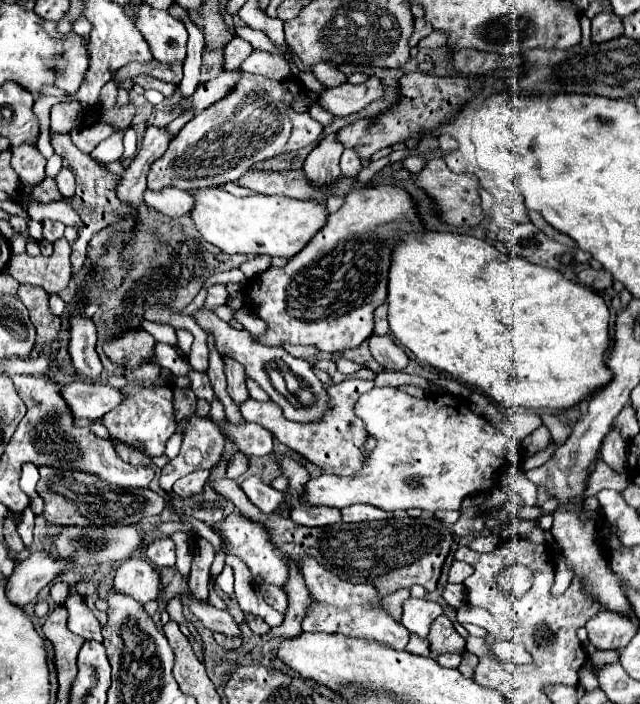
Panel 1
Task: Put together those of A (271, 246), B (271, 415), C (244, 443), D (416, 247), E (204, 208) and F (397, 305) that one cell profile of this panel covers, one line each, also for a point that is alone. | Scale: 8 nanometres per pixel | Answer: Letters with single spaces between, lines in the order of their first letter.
A E
B
C
D F

